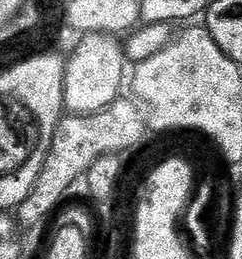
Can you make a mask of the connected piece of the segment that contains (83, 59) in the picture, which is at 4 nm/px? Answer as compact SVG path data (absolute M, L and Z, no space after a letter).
M93 33L87 36L84 36L82 38L83 41L80 43L79 46L76 47L75 50L72 51L71 53L71 58L68 56L65 61L65 68L63 71L63 107L64 110L68 114L74 115L76 117L92 117L95 113L100 113L103 109L108 109L109 106L113 104L113 102L120 100L121 93L119 93L119 88L122 87L122 85L125 85L125 77L123 81L123 65L125 66L125 49L122 44L119 45L114 36L105 34L105 33Z

